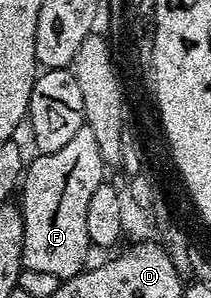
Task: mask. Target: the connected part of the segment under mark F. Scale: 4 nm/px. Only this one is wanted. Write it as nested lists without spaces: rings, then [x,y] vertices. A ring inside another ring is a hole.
[[[86,125],[81,129],[77,129],[77,133],[64,145],[63,148],[57,149],[57,153],[45,153],[44,155],[36,154],[35,160],[28,162],[25,167],[25,174],[21,180],[21,206],[23,208],[23,220],[25,221],[25,245],[23,246],[23,266],[29,269],[37,269],[41,273],[53,273],[53,277],[59,280],[71,279],[78,275],[80,271],[84,270],[87,259],[87,250],[92,250],[92,243],[87,236],[85,229],[85,213],[89,210],[89,200],[93,198],[93,192],[98,189],[105,182],[105,166],[101,159],[100,148],[97,146],[96,136],[93,134],[91,128]]]

